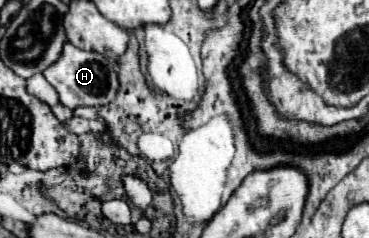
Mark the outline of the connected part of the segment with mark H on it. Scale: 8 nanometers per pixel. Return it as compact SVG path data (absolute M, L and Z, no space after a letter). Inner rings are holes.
M64 43L62 55L58 57L58 61L54 61L50 67L46 67L46 71L42 75L56 89L62 105L66 105L66 107L78 107L78 105L102 107L102 105L110 103L116 95L116 89L118 89L116 73L118 73L116 59L110 59L96 51L78 49L72 43Z

